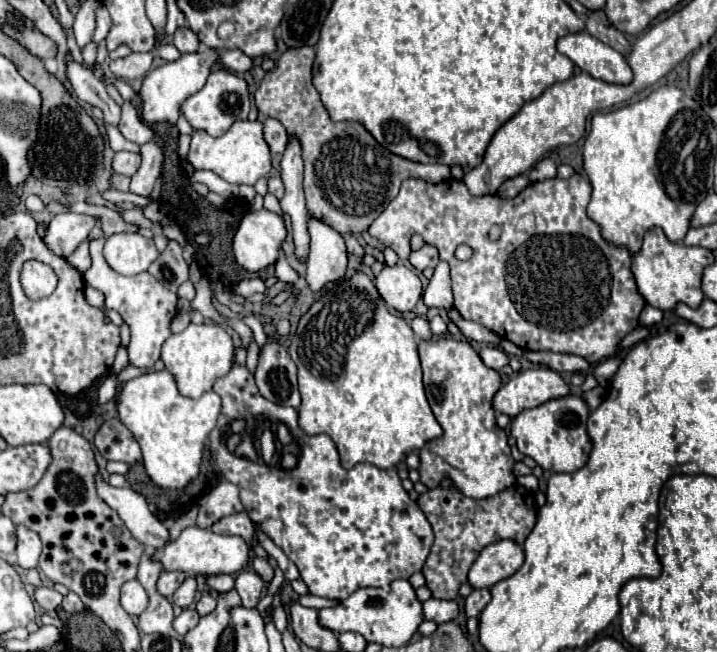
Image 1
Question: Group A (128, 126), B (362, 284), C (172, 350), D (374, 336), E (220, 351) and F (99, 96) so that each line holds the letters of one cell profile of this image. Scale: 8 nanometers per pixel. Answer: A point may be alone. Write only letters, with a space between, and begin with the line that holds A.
A
B D
C E
F

